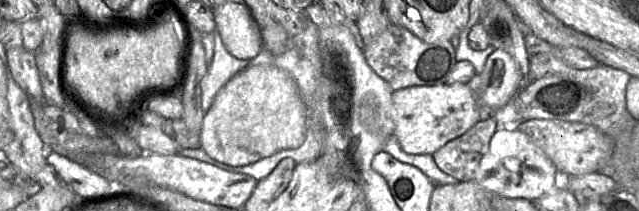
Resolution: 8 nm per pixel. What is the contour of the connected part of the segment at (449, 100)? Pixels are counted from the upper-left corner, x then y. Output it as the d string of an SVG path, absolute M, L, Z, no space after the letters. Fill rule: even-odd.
M454 83L432 86L411 86L394 91L392 94L392 108L394 121L394 136L400 147L409 154L431 154L449 141L463 135L481 118L489 118L492 111L479 105L479 100L469 88L468 84Z

